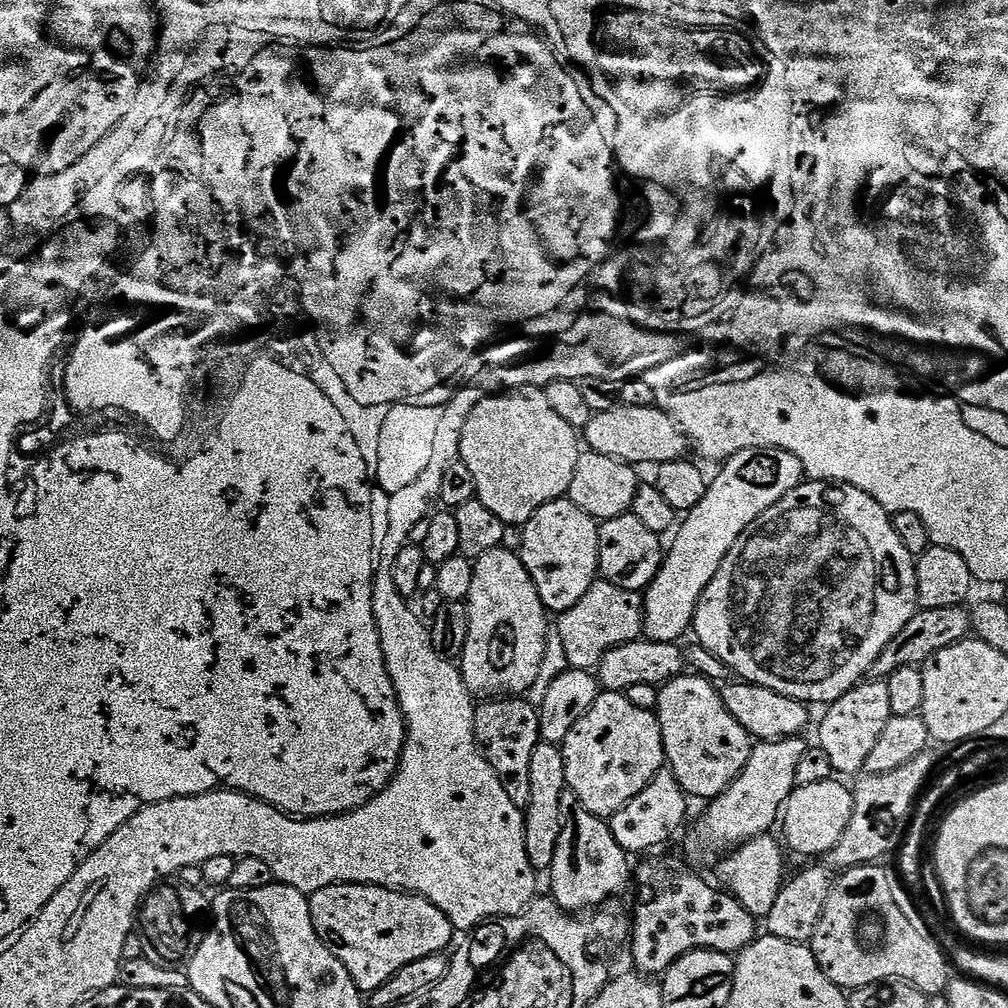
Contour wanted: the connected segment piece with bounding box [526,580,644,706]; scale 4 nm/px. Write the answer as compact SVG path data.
M597 580L575 606L557 617L557 626L555 623L555 626L549 627L542 670L534 686L527 692L527 699L533 705L543 705L546 690L550 690L550 682L554 682L554 678L569 671L569 668L591 671L614 645L639 639L643 633L643 618L641 593L622 590L613 583Z

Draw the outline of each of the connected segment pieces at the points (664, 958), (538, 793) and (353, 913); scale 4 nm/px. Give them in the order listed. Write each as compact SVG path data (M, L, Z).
M652 854L640 865L634 868L634 884L636 888L636 909L630 912L630 945L632 944L632 960L637 973L649 978L659 977L682 954L690 954L694 950L714 950L715 952L727 952L738 954L752 941L757 939L757 917L742 906L736 897L727 891L715 892L702 877L696 872L691 872L680 860L672 856L660 856L664 854Z
M542 742L530 758L530 802L524 812L524 833L526 834L526 854L537 873L544 874L554 862L554 850L558 850L558 838L562 830L560 807L562 794L566 791L564 779L564 753L557 745Z
M335 884L311 893L308 905L318 938L346 966L364 994L378 990L402 966L444 952L454 935L446 914L414 892L393 892L373 884Z

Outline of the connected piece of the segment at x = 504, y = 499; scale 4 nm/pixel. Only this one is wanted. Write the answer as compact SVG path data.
M543 387L509 388L485 395L484 399L472 407L470 418L466 418L466 426L462 426L458 459L466 462L474 477L476 499L482 502L482 506L494 510L504 525L522 526L542 506L567 497L570 482L574 482L574 466L578 466L581 451L582 444L577 429L569 426L550 407Z

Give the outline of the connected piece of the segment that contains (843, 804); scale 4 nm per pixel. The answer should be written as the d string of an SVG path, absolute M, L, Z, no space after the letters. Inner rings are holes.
M833 778L826 782L814 782L814 786L797 786L792 789L791 796L788 797L788 803L782 809L782 828L784 824L784 836L782 840L789 849L793 848L800 856L816 856L812 858L823 857L842 838L842 830L846 830L846 822L850 822L852 813L852 788L839 779Z

